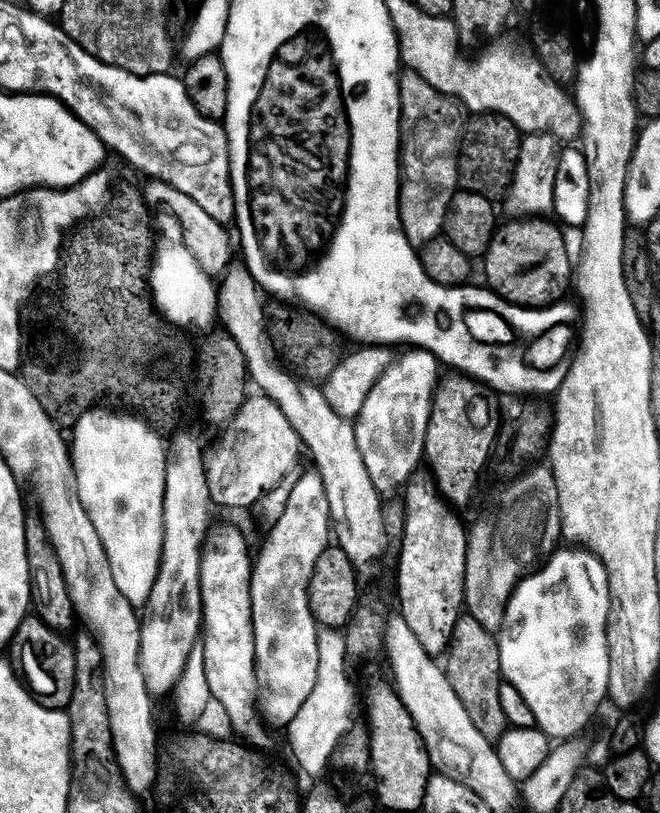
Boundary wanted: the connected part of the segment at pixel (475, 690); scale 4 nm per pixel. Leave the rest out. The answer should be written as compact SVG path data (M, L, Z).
M464 614L454 626L452 642L457 649L460 648L460 654L452 652L446 658L456 667L447 671L450 686L454 686L454 694L458 694L458 702L462 702L462 706L466 706L466 714L470 714L470 722L474 722L474 726L478 726L478 730L483 736L495 737L497 735L496 727L499 726L500 719L504 716L504 708L500 705L502 673L500 670L500 645L497 637L485 626L482 626L481 622L476 621L471 614Z

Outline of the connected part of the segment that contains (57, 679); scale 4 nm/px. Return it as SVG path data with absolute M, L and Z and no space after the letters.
M29 615L20 623L14 637L14 646L20 651L19 671L33 696L58 709L71 705L76 689L76 650L71 639L39 615Z

